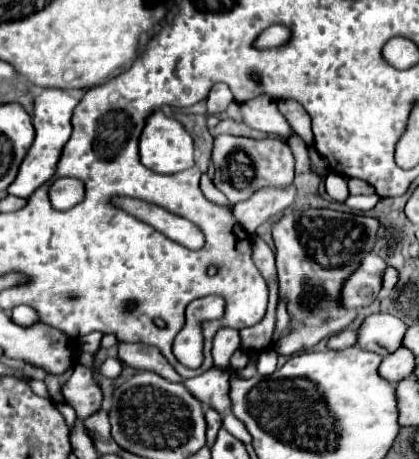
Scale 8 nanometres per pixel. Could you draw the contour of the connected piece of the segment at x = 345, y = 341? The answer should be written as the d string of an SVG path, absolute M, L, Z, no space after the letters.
M345 330L345 332L333 334L331 338L327 338L325 346L327 346L329 350L343 350L343 348L355 346L355 332L351 332L351 330Z

